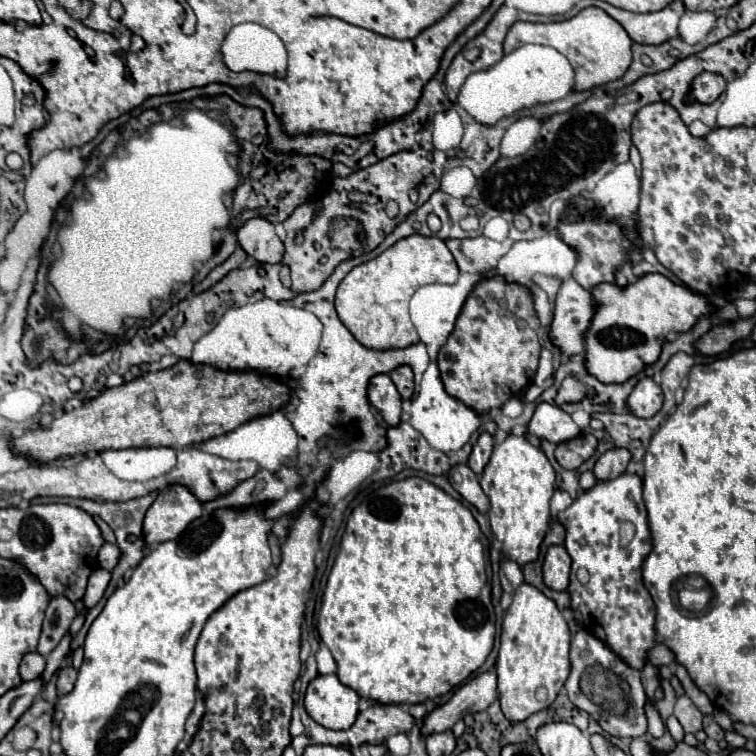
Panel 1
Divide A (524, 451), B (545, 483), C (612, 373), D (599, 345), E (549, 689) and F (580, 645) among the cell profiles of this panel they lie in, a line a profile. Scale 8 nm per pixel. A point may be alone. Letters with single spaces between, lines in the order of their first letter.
A B
C D
E
F

